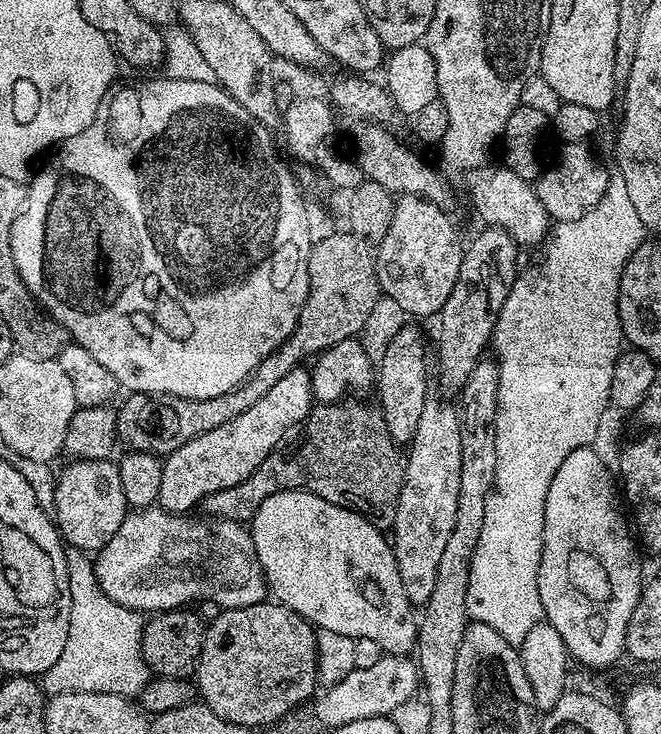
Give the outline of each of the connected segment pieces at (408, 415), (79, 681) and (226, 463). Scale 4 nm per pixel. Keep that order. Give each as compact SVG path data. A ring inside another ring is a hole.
M400 328L392 336L384 357L378 360L378 375L374 380L375 391L380 391L378 407L384 421L386 430L390 430L390 438L401 446L411 445L414 434L418 430L418 422L422 422L422 410L430 403L428 396L428 348L424 345L424 336L416 328Z
M79 550L68 552L68 577L72 599L70 634L66 634L66 650L62 650L62 658L58 658L58 662L43 673L42 687L45 693L57 696L63 692L101 692L129 698L139 697L150 679L148 662L144 659L145 617L126 606L118 606L118 602L114 602L100 589L93 561Z
M301 366L290 370L282 382L278 382L267 393L245 410L238 418L230 418L223 426L214 430L206 430L206 434L198 434L186 446L178 446L178 450L168 453L162 470L162 490L158 501L159 507L166 512L188 514L192 507L203 505L210 494L226 490L230 486L238 486L274 449L285 443L284 435L292 427L303 425L314 407L312 394L312 374L307 367Z

